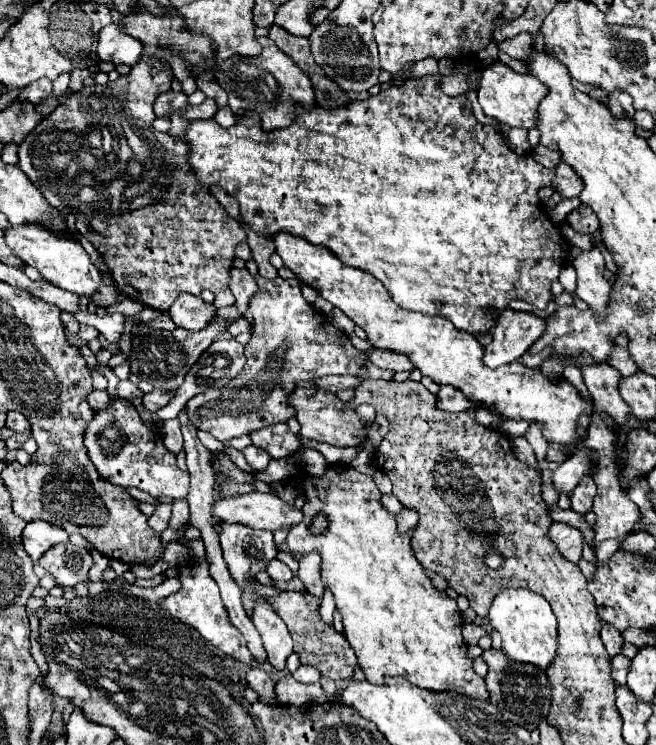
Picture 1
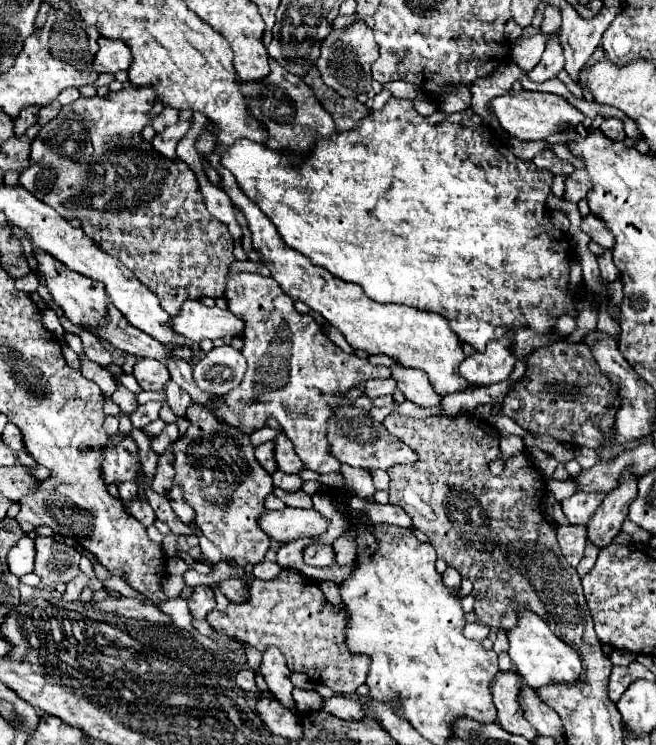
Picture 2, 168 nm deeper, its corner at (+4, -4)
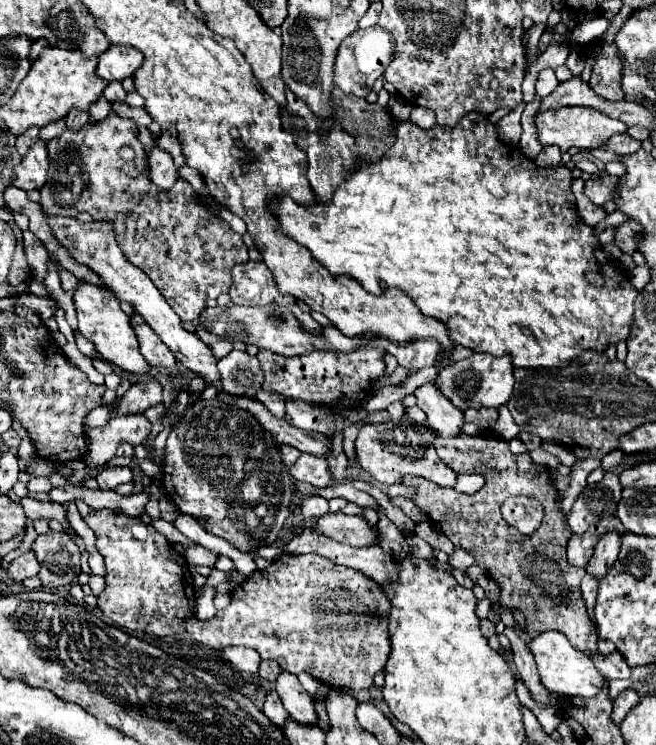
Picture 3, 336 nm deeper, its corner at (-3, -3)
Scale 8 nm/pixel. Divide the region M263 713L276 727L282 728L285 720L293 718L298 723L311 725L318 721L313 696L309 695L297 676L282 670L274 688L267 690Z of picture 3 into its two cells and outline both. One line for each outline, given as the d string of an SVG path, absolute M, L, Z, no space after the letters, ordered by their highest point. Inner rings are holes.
M282 670L274 682L274 690L281 697L290 718L306 725L318 721L313 696L305 691L297 676Z
M274 688L267 690L264 705L261 708L276 727L282 728L285 720L290 718L285 706L283 706L283 702L281 702L281 697L279 697Z

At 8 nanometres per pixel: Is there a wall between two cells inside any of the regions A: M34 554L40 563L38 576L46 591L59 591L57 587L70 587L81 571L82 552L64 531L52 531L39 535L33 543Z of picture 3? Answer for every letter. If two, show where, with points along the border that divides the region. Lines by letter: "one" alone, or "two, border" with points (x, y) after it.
A: one

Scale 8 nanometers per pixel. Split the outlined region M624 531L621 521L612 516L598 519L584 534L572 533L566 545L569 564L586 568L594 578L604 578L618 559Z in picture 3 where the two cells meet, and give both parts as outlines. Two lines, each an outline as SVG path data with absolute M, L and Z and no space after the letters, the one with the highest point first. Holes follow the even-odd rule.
M604 517L592 523L592 526L584 534L572 533L566 545L567 559L570 565L580 568L586 568L586 564L593 556L596 543L603 533L616 529L624 534L626 529L621 521L616 517Z
M612 529L603 533L596 543L593 556L586 564L586 573L594 576L594 578L604 578L609 567L613 566L618 559L622 542L622 533L616 529Z

